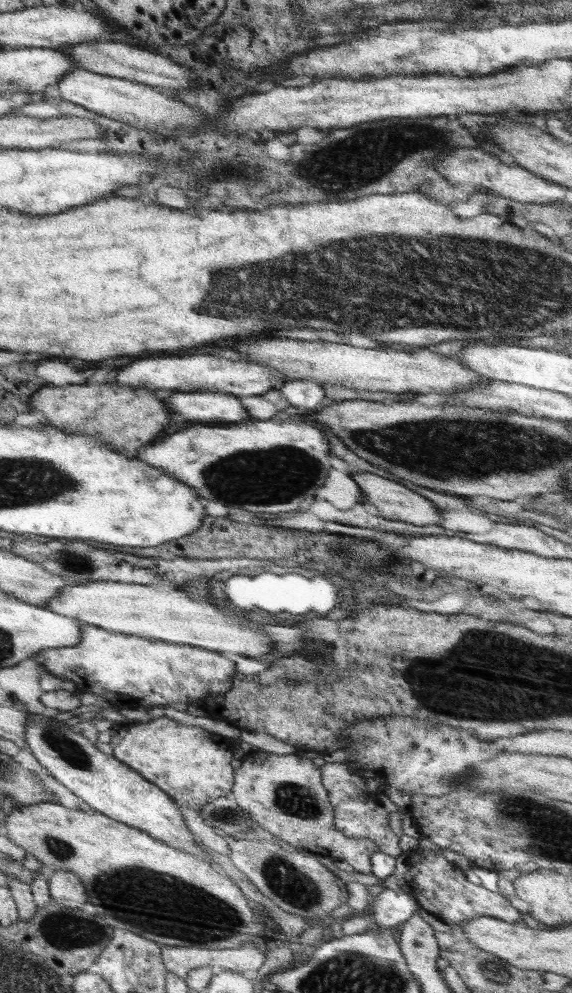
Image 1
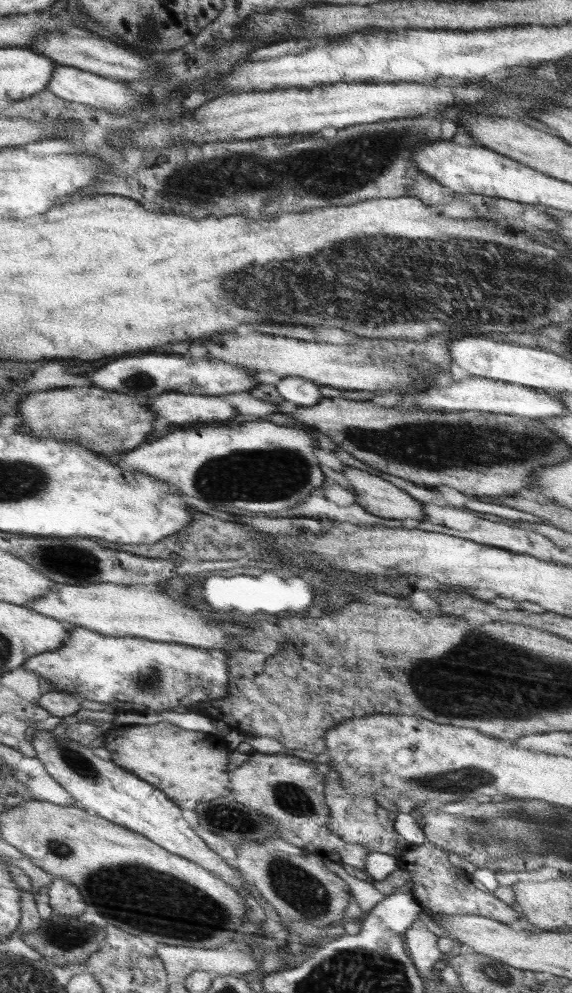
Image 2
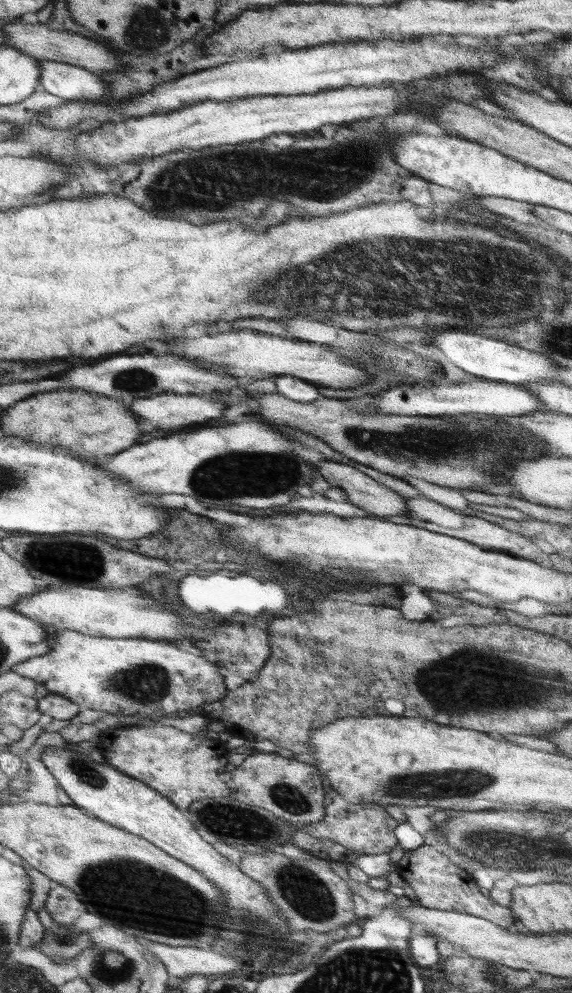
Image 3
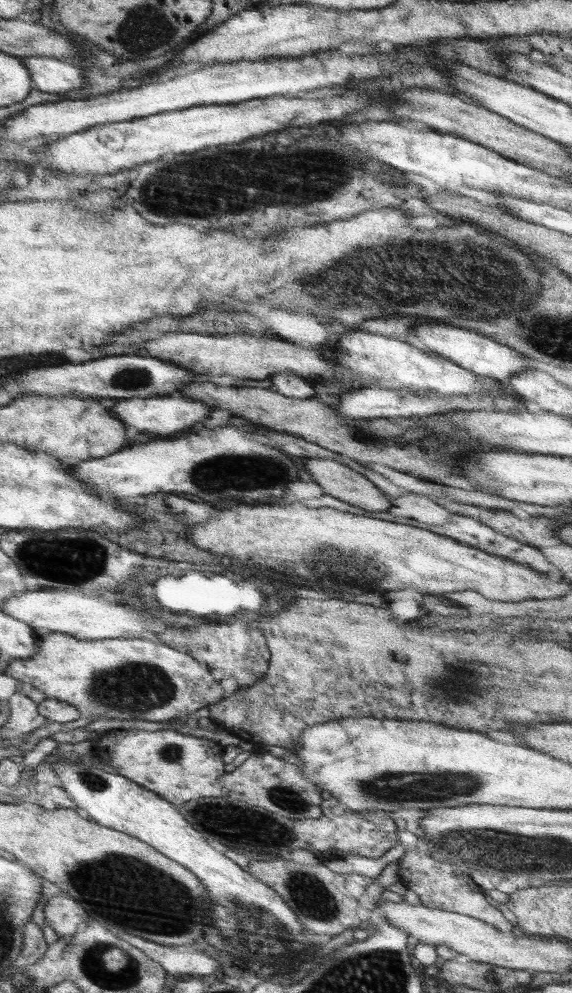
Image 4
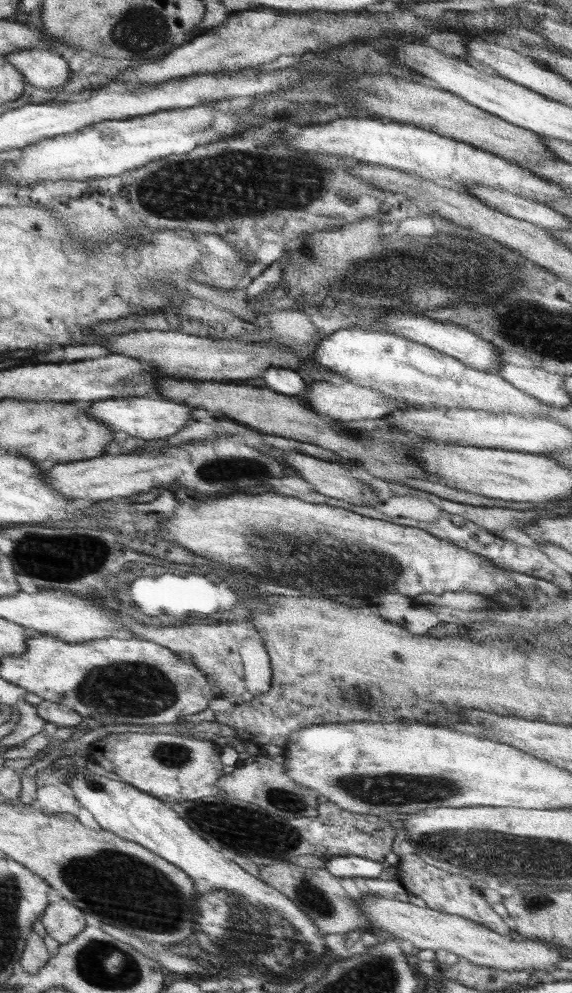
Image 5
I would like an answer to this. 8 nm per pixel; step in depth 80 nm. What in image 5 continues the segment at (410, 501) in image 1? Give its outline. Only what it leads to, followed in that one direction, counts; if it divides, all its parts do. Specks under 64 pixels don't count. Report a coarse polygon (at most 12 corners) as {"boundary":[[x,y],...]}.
{"boundary":[[303,453],[284,463],[320,494],[366,507],[382,503],[339,464]]}

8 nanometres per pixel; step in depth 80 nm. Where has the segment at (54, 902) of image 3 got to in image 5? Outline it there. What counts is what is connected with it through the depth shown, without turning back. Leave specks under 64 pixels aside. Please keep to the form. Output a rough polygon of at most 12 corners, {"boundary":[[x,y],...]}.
{"boundary":[[66,899],[41,916],[47,934],[70,942],[86,926],[84,913]]}

